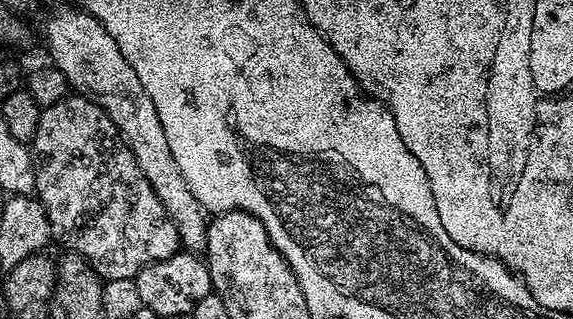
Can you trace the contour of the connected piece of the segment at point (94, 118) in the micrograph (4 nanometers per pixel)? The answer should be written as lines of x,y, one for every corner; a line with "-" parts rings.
69,96
63,98
58,104
43,107
40,112
40,119
38,120
38,132
32,138
30,149
34,172
36,173
36,189
34,194
46,208
46,216
52,229
52,238
55,241
60,241
64,245
63,249
65,251
81,254
95,268
96,275
101,280
135,279
136,273
144,266
148,266
151,262
157,262
158,260
166,260
170,256
174,256
181,249
178,232
174,228
166,208
158,200
154,188
150,188
146,176
142,176
142,168
138,168
138,160
134,160
130,148
122,140
118,128
110,120
110,116
106,116
106,112
102,112
102,108
98,108
98,104
94,104
86,96

